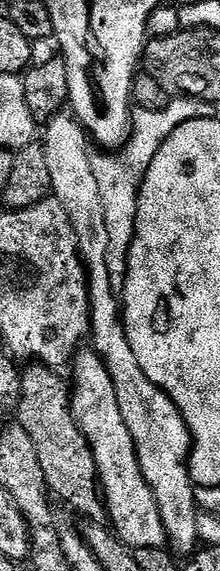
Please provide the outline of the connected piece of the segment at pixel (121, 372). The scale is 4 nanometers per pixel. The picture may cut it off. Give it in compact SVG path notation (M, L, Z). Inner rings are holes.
M61 111L52 116L42 129L42 144L46 155L46 168L50 171L50 183L52 184L51 196L66 211L70 223L74 227L76 245L80 248L80 260L88 275L88 307L90 310L90 342L96 348L99 360L109 372L113 380L114 394L117 396L117 407L120 412L119 424L130 431L130 437L134 443L134 451L137 452L138 465L141 467L142 476L149 484L154 499L157 500L158 513L162 517L162 526L165 527L167 548L173 554L197 552L200 536L198 535L198 506L196 503L197 486L192 479L190 458L192 456L192 433L184 422L176 404L174 404L160 388L138 367L138 359L134 359L134 351L128 342L128 336L124 333L122 320L122 305L118 300L118 290L112 286L110 273L106 271L106 221L102 215L102 197L98 195L98 183L94 179L92 170L92 158L89 150L84 150L84 144L89 144L86 130L71 112Z

